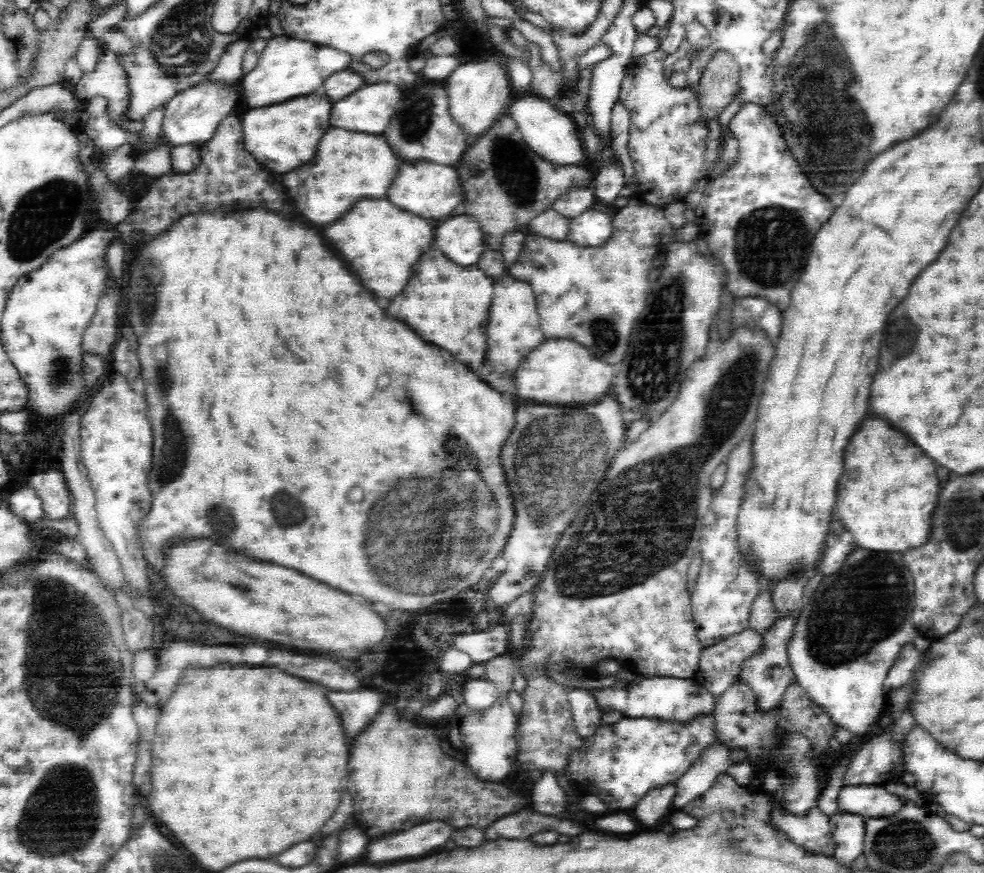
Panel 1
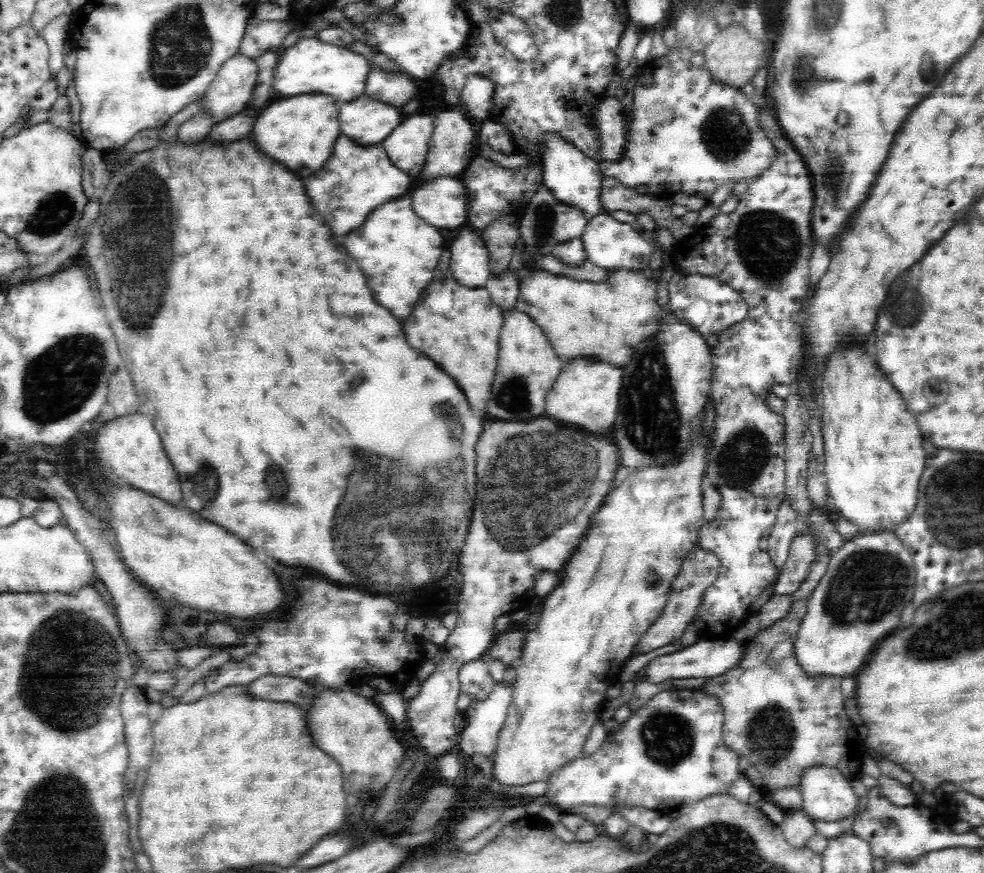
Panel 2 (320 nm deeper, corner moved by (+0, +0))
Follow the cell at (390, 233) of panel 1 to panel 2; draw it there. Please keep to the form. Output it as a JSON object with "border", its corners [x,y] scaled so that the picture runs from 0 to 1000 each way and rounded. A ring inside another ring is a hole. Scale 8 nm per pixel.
{"border":[[[416,223],[388,234],[366,261],[350,273],[350,284],[366,302],[372,321],[376,321],[374,328],[378,330],[382,346],[390,348],[390,353],[402,364],[411,364],[419,357],[419,348],[427,344],[427,334],[435,328],[435,321],[439,321],[441,307],[453,283],[447,262],[439,261],[423,247]]]}

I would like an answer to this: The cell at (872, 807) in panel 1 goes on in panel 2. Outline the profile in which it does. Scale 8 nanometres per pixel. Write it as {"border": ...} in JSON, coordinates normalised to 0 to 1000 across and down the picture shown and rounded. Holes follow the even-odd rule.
{"border":[[[827,875],[822,880],[817,880],[813,884],[813,897],[811,903],[816,913],[816,923],[812,927],[824,937],[825,940],[850,942],[866,935],[873,916],[866,906],[865,893],[850,880],[840,875]]]}

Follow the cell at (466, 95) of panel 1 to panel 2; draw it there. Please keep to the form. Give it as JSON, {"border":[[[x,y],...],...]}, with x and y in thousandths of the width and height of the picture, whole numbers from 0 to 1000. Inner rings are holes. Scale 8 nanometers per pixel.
{"border":[[[455,124],[445,128],[441,137],[441,153],[435,165],[433,186],[431,187],[431,197],[427,197],[427,206],[421,206],[420,214],[426,214],[427,211],[434,210],[435,206],[443,203],[462,203],[470,202],[474,190],[479,187],[485,176],[485,170],[482,167],[486,163],[485,153],[482,153],[482,142],[480,136],[474,131],[467,131],[467,124]]]}

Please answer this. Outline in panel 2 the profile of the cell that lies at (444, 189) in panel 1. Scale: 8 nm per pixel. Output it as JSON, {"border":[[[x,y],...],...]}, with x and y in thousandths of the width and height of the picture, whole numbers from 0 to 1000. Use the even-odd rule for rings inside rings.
{"border":[[[443,203],[426,214],[420,214],[415,223],[419,228],[421,243],[435,252],[436,258],[447,263],[465,263],[467,259],[474,259],[476,226],[468,206]]]}

